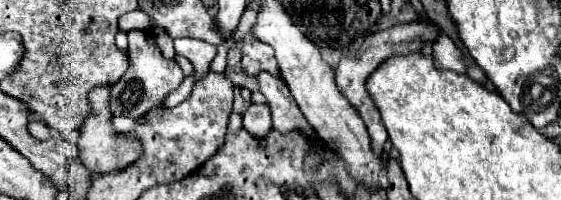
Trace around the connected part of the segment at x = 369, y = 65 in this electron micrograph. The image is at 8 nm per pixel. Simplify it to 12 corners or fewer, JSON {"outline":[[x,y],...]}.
{"outline":[[413,20],[343,50],[335,80],[361,114],[373,152],[387,130],[365,82],[385,58],[435,42],[435,22]]}

